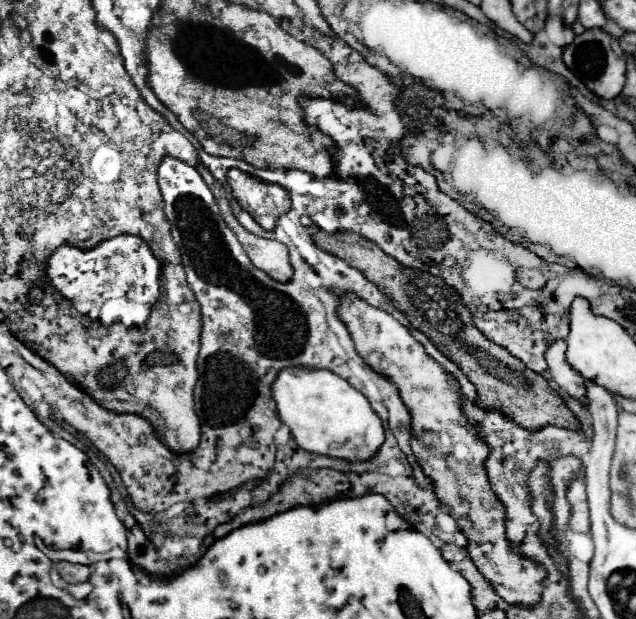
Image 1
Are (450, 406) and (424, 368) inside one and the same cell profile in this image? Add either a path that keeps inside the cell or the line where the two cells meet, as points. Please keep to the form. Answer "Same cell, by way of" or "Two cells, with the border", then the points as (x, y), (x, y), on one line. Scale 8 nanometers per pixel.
Same cell, by way of (437, 387)

